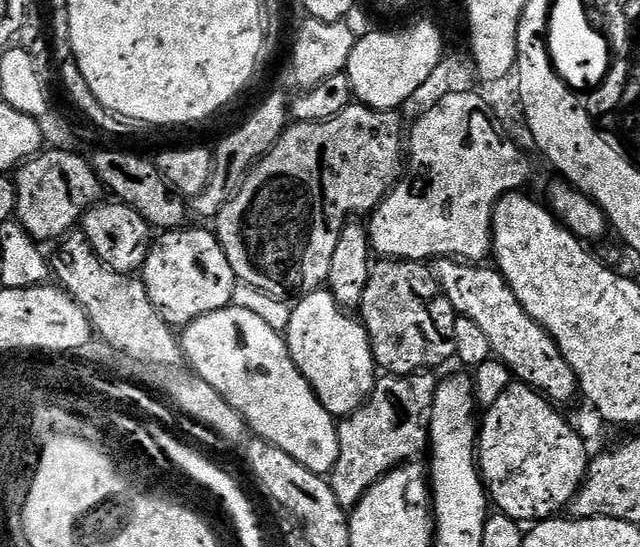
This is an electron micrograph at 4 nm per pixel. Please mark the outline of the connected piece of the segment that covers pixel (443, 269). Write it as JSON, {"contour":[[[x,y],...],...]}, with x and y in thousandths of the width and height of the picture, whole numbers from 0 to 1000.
{"contour":[[[691,470],[680,479],[678,497],[688,523],[694,527],[697,547],[703,547],[703,554],[713,563],[714,574],[738,585],[766,618],[766,634],[773,658],[791,669],[795,684],[811,702],[825,704],[830,711],[836,711],[839,718],[850,720],[864,737],[888,733],[894,724],[902,724],[900,687],[891,671],[891,664],[884,664],[872,627],[866,627],[861,612],[839,587],[828,583],[828,576],[822,576],[816,554],[809,554],[797,517],[781,501],[780,492],[773,488],[761,492],[759,486],[761,483],[756,481],[733,481],[711,470]]]}

